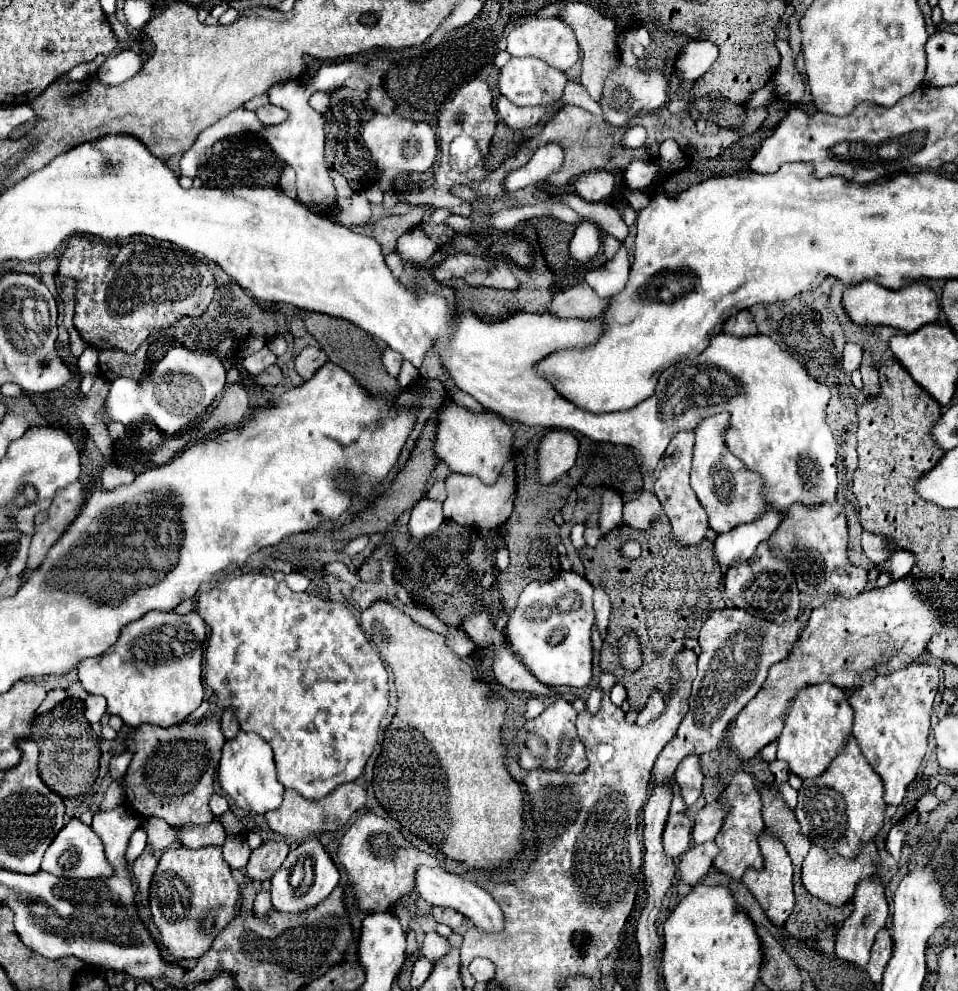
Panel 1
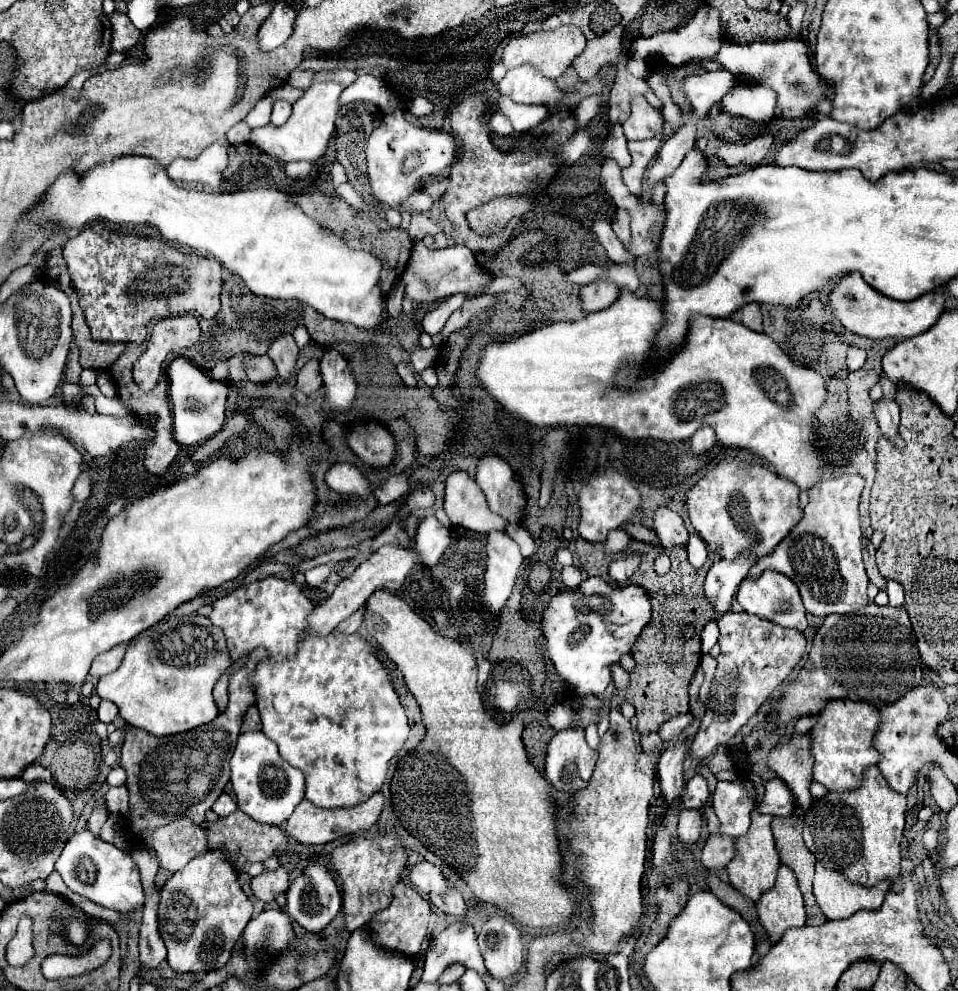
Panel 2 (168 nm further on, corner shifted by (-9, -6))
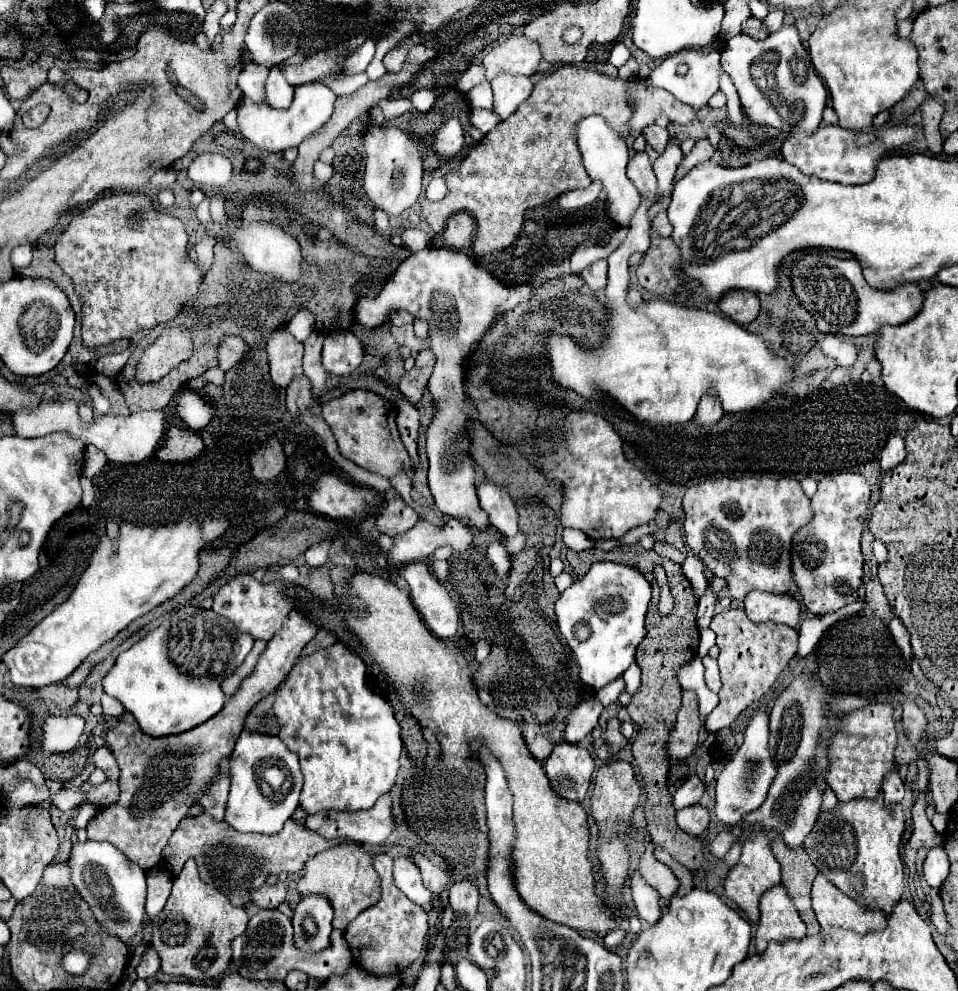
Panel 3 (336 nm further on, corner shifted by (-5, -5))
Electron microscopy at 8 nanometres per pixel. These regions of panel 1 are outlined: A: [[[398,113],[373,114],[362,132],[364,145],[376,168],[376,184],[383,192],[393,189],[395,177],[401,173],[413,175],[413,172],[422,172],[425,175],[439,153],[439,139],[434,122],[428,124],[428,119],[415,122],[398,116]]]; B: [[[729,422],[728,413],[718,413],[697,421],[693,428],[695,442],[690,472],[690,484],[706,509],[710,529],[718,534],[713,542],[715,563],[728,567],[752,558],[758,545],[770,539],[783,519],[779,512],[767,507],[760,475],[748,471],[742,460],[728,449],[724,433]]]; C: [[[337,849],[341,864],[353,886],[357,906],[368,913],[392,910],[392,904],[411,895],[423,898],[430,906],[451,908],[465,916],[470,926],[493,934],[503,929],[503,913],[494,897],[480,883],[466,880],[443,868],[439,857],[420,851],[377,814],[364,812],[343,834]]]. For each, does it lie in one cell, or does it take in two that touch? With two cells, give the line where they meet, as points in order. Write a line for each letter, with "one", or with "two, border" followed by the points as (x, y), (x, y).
A: one
B: two, border (768, 508), (756, 519), (746, 523), (739, 523), (727, 531), (718, 534)
C: two, border (442, 867), (421, 866), (415, 872), (415, 893)

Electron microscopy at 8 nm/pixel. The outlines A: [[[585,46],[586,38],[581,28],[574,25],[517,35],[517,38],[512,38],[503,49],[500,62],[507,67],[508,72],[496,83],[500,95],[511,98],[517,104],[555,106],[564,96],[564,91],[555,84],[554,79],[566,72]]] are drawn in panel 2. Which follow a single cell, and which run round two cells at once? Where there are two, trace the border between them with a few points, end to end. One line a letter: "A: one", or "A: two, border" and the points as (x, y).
A: two, border (508, 69), (516, 65), (529, 64), (543, 76), (553, 79)

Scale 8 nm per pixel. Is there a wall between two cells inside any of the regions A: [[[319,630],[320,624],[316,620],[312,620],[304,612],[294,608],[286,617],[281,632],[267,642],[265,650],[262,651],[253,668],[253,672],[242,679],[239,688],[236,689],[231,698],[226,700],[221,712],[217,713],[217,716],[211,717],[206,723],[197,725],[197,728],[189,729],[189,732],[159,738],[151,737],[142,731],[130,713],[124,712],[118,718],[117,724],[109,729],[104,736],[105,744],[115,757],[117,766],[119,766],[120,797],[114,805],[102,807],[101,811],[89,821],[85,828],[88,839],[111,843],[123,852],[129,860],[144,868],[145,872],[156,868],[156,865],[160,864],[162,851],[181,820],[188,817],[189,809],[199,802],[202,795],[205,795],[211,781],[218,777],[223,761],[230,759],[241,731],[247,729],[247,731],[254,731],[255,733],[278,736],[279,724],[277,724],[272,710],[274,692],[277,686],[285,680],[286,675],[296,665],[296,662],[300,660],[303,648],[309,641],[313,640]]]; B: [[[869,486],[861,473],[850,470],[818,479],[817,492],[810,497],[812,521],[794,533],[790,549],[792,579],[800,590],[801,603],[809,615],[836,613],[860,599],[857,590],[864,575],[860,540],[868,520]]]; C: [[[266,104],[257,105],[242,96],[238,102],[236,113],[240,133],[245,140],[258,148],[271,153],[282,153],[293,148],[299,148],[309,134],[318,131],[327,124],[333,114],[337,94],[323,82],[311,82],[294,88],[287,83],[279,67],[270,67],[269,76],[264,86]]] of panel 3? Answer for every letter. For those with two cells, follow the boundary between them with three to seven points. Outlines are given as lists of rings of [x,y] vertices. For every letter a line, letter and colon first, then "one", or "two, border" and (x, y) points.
A: two, border (273, 694), (269, 693), (263, 697), (248, 712), (244, 720), (244, 728)
B: one
C: two, border (295, 88), (292, 101), (286, 108), (274, 108), (266, 104)

